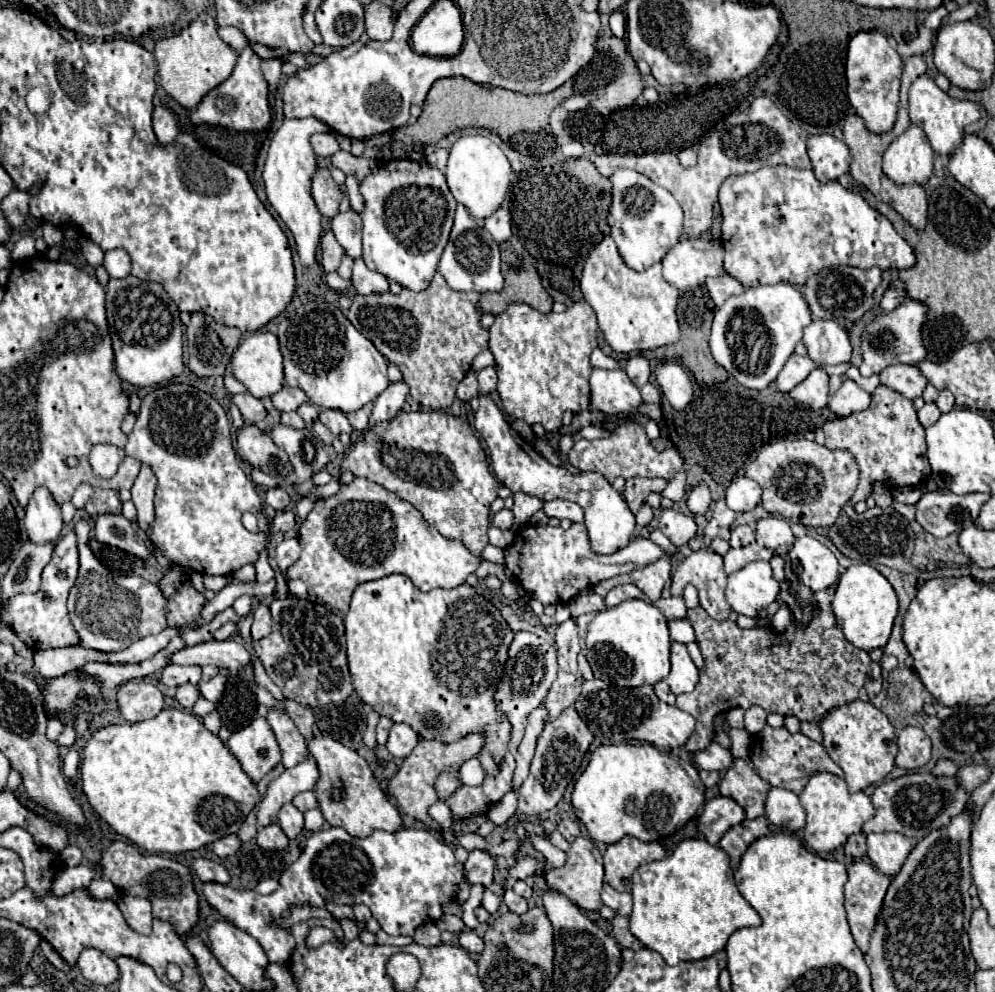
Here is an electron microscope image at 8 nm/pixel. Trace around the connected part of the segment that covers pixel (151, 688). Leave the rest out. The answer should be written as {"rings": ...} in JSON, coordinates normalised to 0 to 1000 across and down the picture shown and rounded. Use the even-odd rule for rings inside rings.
{"rings":[[[129,686],[119,695],[119,709],[123,723],[137,729],[153,725],[163,717],[165,703],[155,689],[149,686]]]}

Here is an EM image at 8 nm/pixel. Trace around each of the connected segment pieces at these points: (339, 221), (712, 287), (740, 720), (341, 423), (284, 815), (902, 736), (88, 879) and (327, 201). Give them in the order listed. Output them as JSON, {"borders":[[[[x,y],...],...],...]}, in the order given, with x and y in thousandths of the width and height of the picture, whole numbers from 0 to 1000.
{"borders":[[[[350,211],[334,221],[334,233],[340,245],[348,251],[348,255],[358,261],[364,257],[364,223],[356,211]]],[[[732,275],[724,277],[724,279],[718,279],[718,281],[712,281],[710,283],[710,289],[712,289],[712,295],[716,299],[716,303],[720,305],[720,309],[728,307],[728,303],[736,297],[744,297],[748,293],[746,285],[740,283],[738,279],[734,279]]],[[[744,713],[734,715],[732,721],[730,721],[730,725],[732,725],[732,731],[734,731],[734,733],[746,735],[746,733],[748,733],[748,715],[744,715]]],[[[324,412],[322,418],[320,418],[320,424],[324,428],[328,428],[336,441],[340,441],[344,434],[346,436],[354,436],[354,430],[348,422],[348,418],[344,414],[338,414],[338,412]]],[[[285,811],[279,820],[279,832],[283,834],[283,838],[287,840],[289,846],[295,846],[304,836],[306,836],[306,826],[304,826],[304,820],[293,811]]],[[[909,733],[903,737],[903,761],[901,771],[907,775],[923,775],[935,767],[937,749],[925,733]]],[[[76,872],[76,874],[66,874],[62,876],[62,880],[56,884],[54,888],[54,900],[56,902],[66,902],[74,896],[80,896],[80,894],[88,894],[92,890],[96,882],[96,876],[94,872]]],[[[320,168],[318,176],[314,178],[314,199],[318,203],[320,213],[334,221],[342,213],[344,205],[344,193],[332,178],[332,172],[328,168]]]]}

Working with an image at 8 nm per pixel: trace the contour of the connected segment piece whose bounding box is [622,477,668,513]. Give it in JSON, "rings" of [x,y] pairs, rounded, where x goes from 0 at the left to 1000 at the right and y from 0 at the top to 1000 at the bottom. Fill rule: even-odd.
{"rings":[[[633,481],[629,483],[629,489],[627,489],[627,495],[625,499],[637,499],[631,503],[635,515],[639,517],[643,513],[645,507],[649,507],[649,501],[651,497],[655,495],[667,495],[671,489],[669,483],[647,483],[647,481]]]}

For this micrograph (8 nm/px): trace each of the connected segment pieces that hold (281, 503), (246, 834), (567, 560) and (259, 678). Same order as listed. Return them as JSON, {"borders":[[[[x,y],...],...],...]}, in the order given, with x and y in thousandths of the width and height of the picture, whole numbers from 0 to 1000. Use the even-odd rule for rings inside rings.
{"borders":[[[[275,491],[275,493],[269,493],[267,495],[267,509],[275,511],[277,515],[285,515],[287,509],[291,507],[291,499],[283,493],[283,491]]],[[[251,818],[247,828],[243,830],[243,834],[239,836],[239,844],[241,844],[241,848],[251,848],[257,842],[257,838],[259,838],[257,836],[257,820]]],[[[575,527],[573,533],[541,529],[525,531],[521,535],[517,549],[509,553],[509,572],[515,576],[515,584],[521,586],[537,604],[545,606],[547,610],[559,610],[559,606],[571,608],[587,592],[597,592],[605,584],[649,572],[663,561],[669,561],[669,557],[647,541],[635,543],[627,553],[621,553],[615,559],[603,559],[595,557],[587,527]]],[[[254,662],[253,669],[255,672],[256,688],[259,691],[267,693],[267,695],[273,699],[273,703],[275,703],[277,707],[285,707],[285,701],[281,699],[281,695],[279,695],[279,693],[273,689],[273,684],[265,678],[265,672],[261,664],[259,664],[259,662]]]]}

